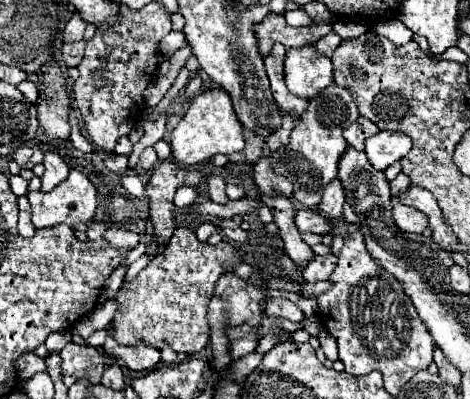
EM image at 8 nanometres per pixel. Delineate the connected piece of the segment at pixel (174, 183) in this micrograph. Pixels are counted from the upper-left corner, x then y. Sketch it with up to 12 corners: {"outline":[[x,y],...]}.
{"outline":[[160,162],[146,194],[160,244],[176,230],[174,192],[198,186],[198,170]]}

